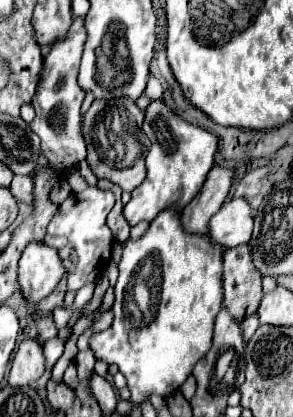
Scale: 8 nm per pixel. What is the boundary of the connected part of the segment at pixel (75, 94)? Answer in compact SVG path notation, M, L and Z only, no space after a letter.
M74 17L66 39L54 43L50 53L46 55L46 65L42 67L42 77L36 95L32 99L36 117L30 123L30 127L42 139L42 153L48 159L50 167L54 167L60 175L78 167L78 163L86 159L86 143L80 133L80 121L82 121L80 107L84 101L84 91L76 81L80 57L84 51L84 41L86 41L84 21L80 17Z

